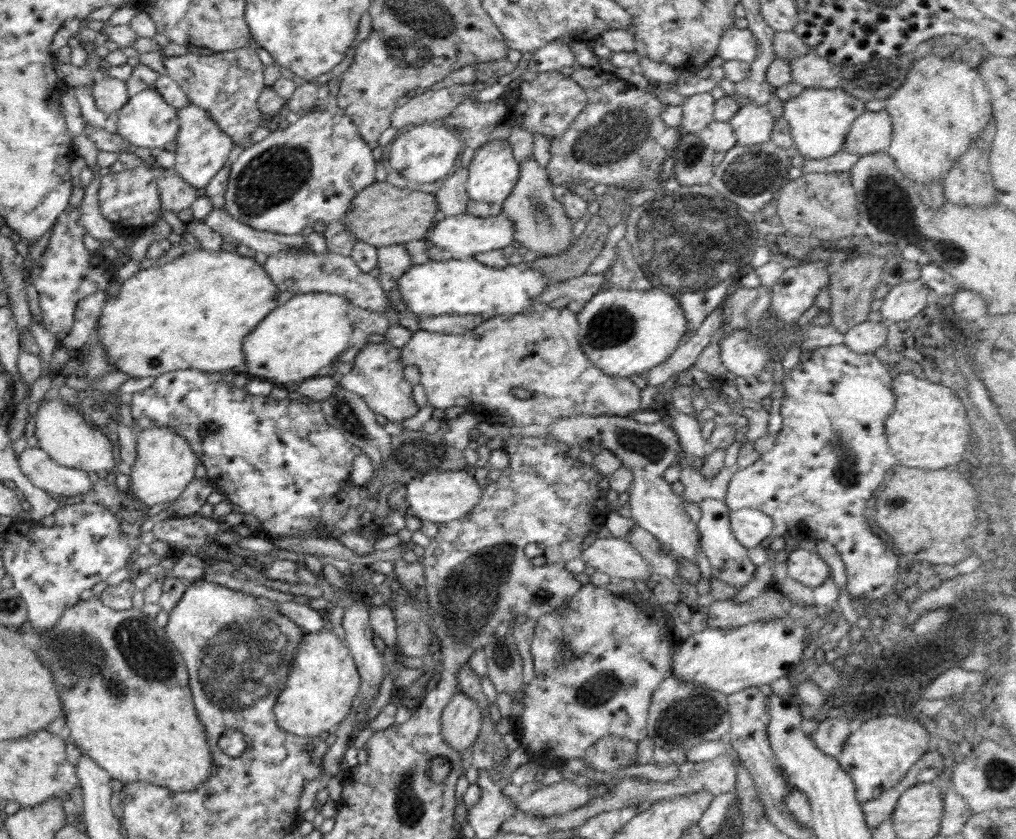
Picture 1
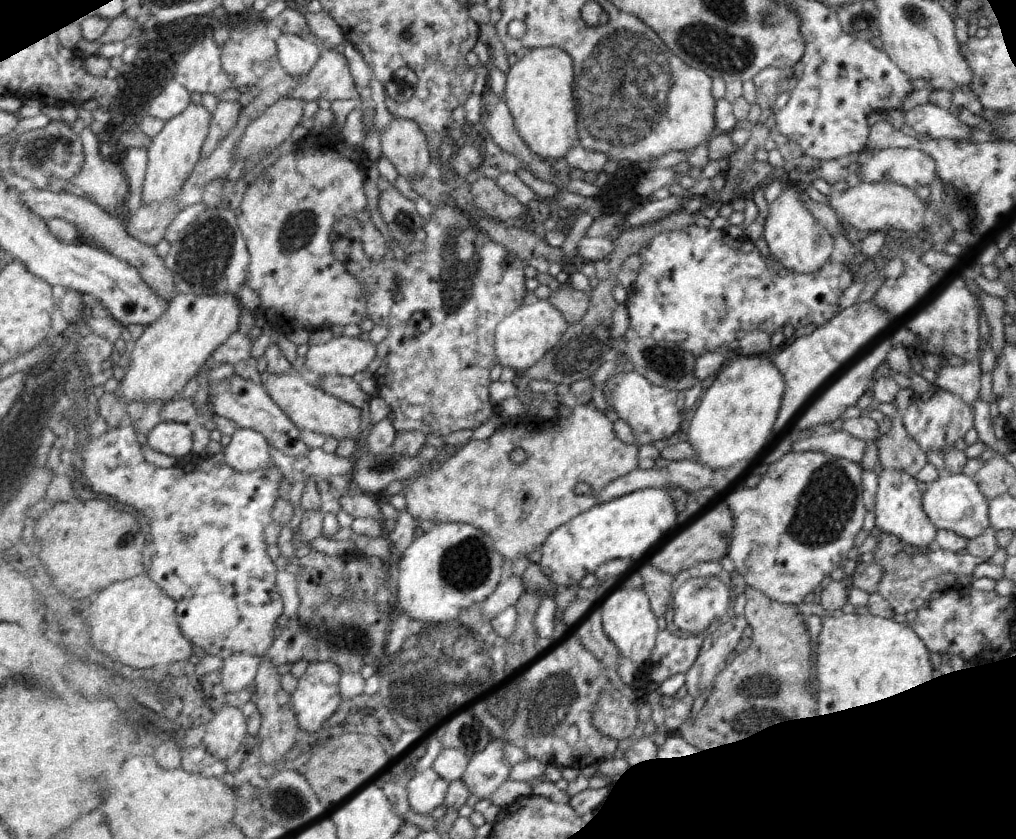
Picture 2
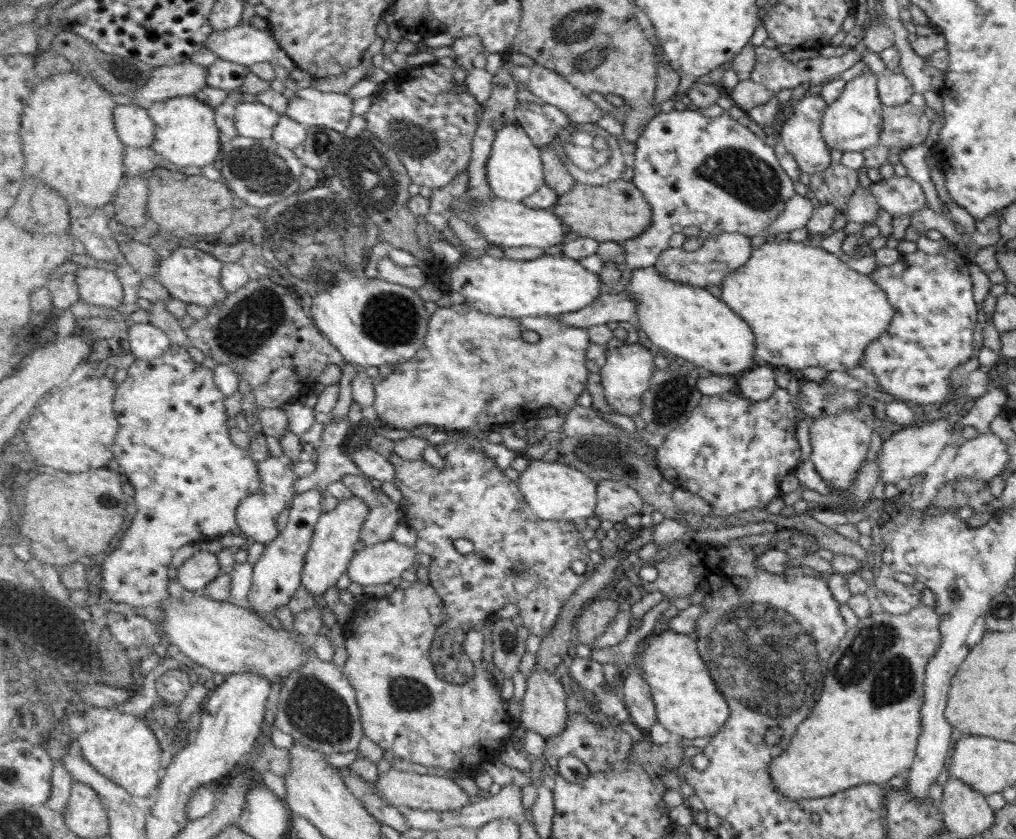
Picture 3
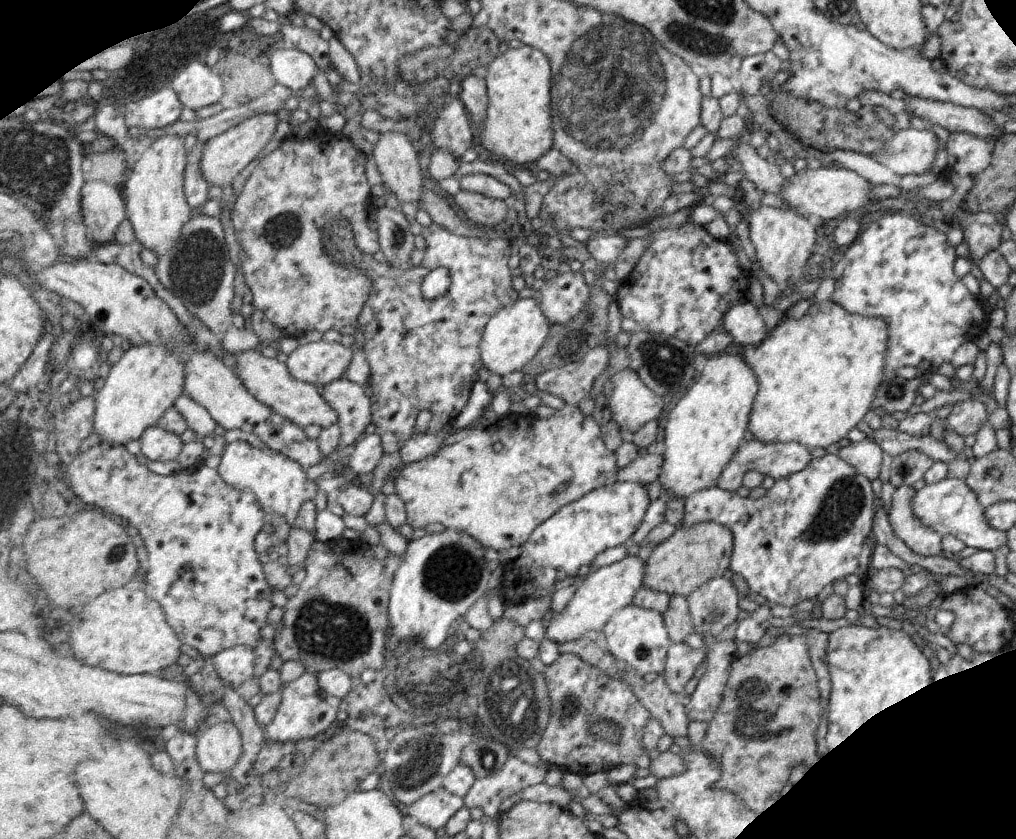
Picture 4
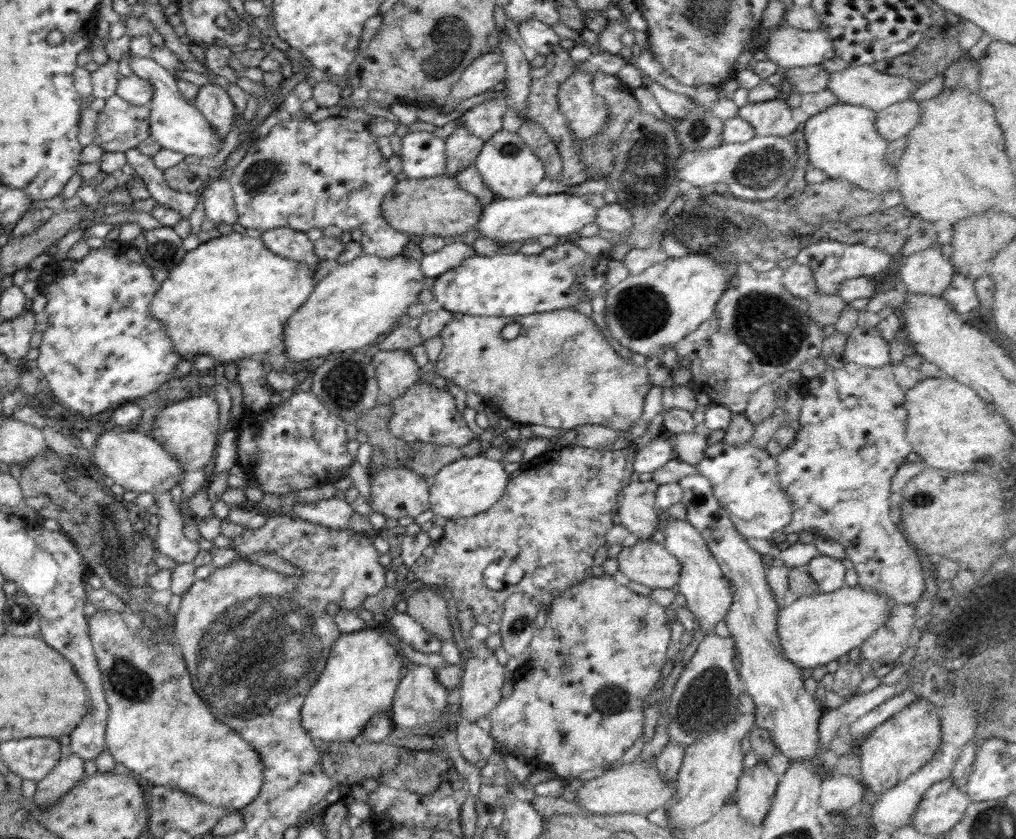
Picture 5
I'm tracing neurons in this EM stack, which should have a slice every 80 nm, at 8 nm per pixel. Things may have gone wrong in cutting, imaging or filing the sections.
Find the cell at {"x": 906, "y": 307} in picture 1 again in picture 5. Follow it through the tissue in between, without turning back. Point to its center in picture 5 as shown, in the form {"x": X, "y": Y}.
{"x": 929, "y": 273}

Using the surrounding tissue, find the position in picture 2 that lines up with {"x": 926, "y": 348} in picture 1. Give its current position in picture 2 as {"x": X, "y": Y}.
{"x": 183, "y": 692}

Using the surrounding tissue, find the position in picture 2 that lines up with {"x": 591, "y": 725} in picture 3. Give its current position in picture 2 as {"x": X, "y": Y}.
{"x": 437, "y": 116}

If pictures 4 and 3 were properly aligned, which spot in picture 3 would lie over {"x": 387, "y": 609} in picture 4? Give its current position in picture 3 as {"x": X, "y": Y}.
{"x": 307, "y": 316}

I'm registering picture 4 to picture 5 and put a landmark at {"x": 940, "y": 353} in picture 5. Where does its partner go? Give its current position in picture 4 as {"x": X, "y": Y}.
{"x": 167, "y": 693}

